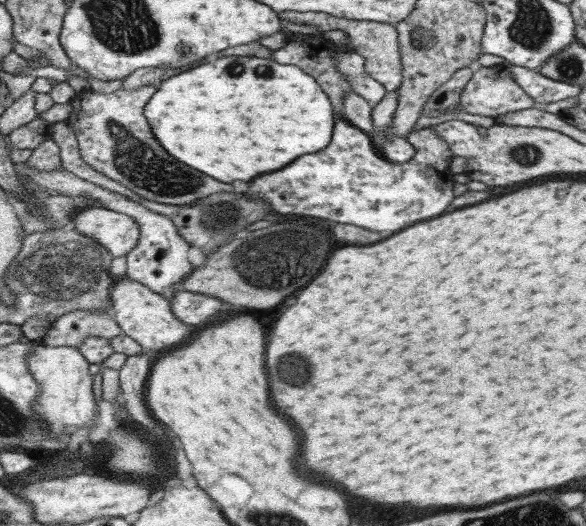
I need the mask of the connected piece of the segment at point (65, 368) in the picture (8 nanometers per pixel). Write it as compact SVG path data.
M22 338L19 342L31 346L31 354L27 359L28 369L41 391L31 406L38 415L42 415L42 419L46 419L46 423L50 423L50 431L54 435L52 442L55 440L68 442L70 435L77 428L88 423L91 426L96 424L98 410L92 398L92 377L88 373L89 363L79 352L74 347L46 347L41 340L28 341Z

